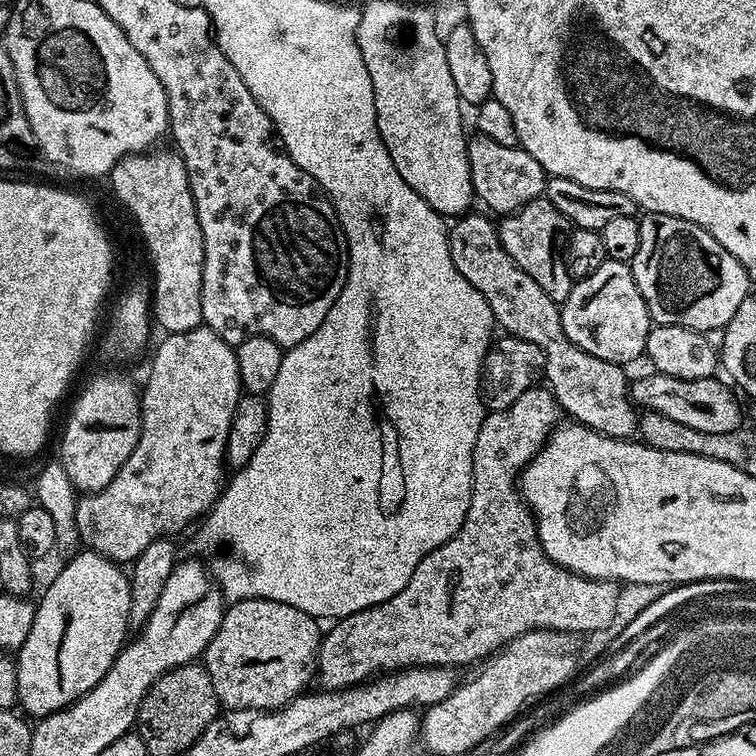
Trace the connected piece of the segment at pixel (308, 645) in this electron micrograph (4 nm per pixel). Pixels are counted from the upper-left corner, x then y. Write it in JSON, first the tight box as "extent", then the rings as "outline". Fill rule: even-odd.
{"extent":[202,600,322,710],"outline":[[[237,600],[229,603],[225,607],[222,622],[218,626],[214,638],[210,638],[210,646],[202,657],[203,666],[214,682],[214,690],[216,691],[216,697],[220,699],[221,709],[271,710],[273,708],[281,708],[284,704],[289,704],[291,700],[301,695],[307,689],[304,687],[310,682],[313,683],[316,675],[316,655],[320,653],[320,641],[322,639],[322,628],[319,628],[316,624],[319,624],[317,617],[306,614],[302,610],[294,610],[294,606],[286,606],[282,602],[274,602],[273,600]]]}

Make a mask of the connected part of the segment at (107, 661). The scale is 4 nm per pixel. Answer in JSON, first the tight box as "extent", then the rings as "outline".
{"extent":[15,550,130,718],"outline":[[[80,550],[76,554],[77,556],[49,582],[44,597],[38,600],[34,626],[30,626],[30,635],[15,657],[16,698],[19,707],[24,707],[23,711],[32,718],[54,714],[85,696],[110,671],[116,655],[130,636],[129,573],[116,561],[107,560],[99,552]]]}

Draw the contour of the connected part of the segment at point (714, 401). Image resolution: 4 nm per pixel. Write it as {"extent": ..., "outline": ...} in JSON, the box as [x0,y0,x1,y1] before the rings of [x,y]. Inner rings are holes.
{"extent":[630,372,742,434],"outline":[[[661,372],[651,375],[631,381],[630,395],[637,409],[666,414],[666,418],[674,418],[674,422],[682,422],[682,426],[690,426],[690,430],[702,430],[706,434],[726,434],[741,427],[742,408],[740,412],[737,393],[723,379],[720,381],[716,376],[707,376],[697,380],[683,380],[670,378]]]}

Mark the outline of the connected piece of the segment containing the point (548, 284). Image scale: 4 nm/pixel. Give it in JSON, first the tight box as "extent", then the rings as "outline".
{"extent":[498,198,574,305],"outline":[[[541,198],[530,201],[517,212],[507,213],[501,220],[504,221],[499,221],[498,231],[506,254],[510,254],[510,258],[514,258],[514,262],[518,262],[518,266],[522,266],[522,270],[526,270],[526,274],[530,274],[530,278],[534,278],[534,282],[538,282],[538,286],[550,294],[553,302],[563,305],[574,283],[558,255],[558,244],[556,248],[556,227],[565,223],[564,215],[557,210],[554,202]]]}

